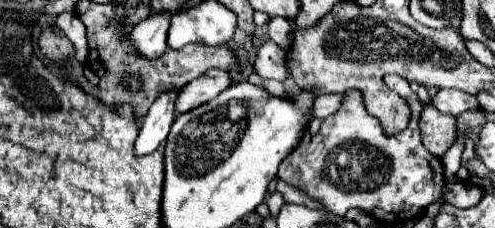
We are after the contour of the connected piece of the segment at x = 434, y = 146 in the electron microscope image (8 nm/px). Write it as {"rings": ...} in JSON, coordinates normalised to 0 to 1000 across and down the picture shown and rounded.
{"rings":[[[857,456],[848,509],[848,570],[857,640],[889,693],[921,614],[921,518],[913,500],[885,491],[873,456]]]}

